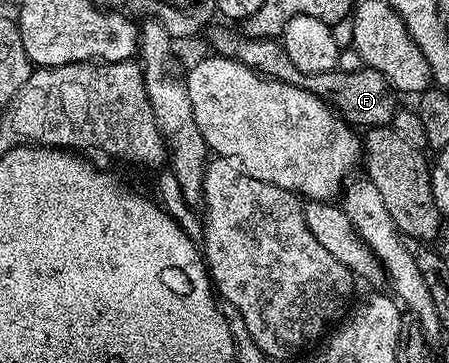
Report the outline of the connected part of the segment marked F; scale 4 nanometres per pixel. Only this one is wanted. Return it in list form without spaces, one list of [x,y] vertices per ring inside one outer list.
[[[213,26],[209,30],[209,46],[214,55],[230,58],[251,68],[256,74],[264,74],[266,78],[274,78],[280,82],[290,82],[323,101],[332,104],[337,113],[354,128],[370,126],[388,126],[399,109],[398,95],[389,81],[379,72],[368,68],[361,70],[328,70],[318,74],[304,74],[291,64],[291,56],[287,56],[285,47],[280,41],[271,38],[248,38],[240,29],[228,30],[225,26]]]

